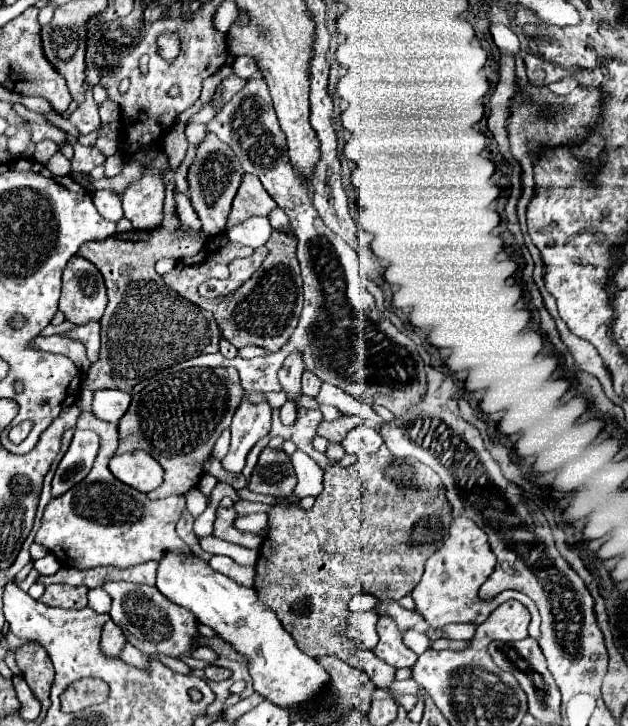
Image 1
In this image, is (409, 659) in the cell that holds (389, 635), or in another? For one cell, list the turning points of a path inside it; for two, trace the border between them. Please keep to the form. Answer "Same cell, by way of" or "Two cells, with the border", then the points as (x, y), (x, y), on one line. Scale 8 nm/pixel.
Same cell, by way of (408, 653)

